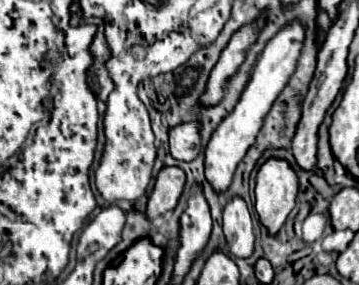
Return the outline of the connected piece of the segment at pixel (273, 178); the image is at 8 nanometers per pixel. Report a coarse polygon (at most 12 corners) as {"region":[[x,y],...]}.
{"region":[[270,157],[256,175],[256,213],[278,235],[298,197],[298,175]]}

